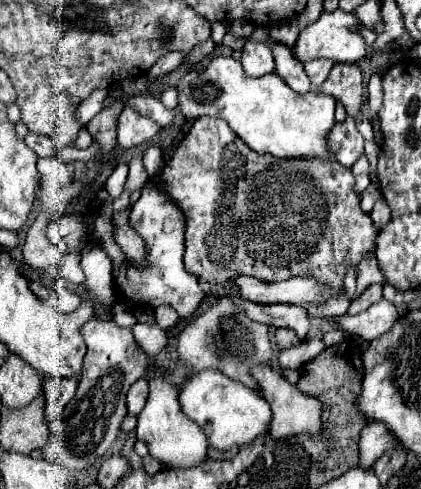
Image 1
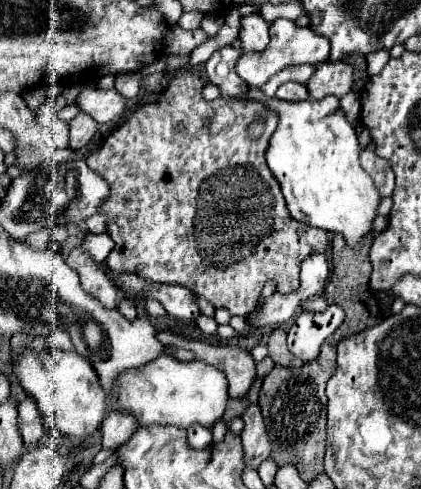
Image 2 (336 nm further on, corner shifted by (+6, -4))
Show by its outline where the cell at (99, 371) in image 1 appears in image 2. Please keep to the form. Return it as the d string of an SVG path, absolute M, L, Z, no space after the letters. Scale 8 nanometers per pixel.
M76 247L70 251L66 259L80 275L82 287L92 297L98 297L106 307L116 307L118 303L118 287L108 279L102 269L102 263L96 263L84 249Z

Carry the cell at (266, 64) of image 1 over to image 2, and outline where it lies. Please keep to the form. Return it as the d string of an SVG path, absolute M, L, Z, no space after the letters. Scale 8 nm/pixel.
M250 13L250 15L242 17L240 33L238 33L238 37L242 41L242 49L244 51L262 51L262 49L266 49L266 45L270 43L268 27L270 25L258 13Z

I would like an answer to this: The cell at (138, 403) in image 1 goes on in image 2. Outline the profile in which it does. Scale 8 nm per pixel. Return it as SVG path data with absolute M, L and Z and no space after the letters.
M112 411L108 417L102 421L102 449L118 449L120 445L128 443L130 437L136 433L138 421L130 417L128 413Z

